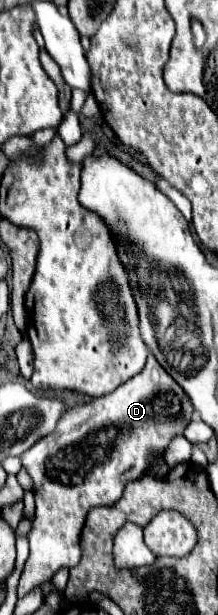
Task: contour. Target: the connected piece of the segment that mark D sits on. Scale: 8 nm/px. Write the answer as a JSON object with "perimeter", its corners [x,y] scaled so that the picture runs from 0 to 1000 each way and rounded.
{"perimeter":[[[683,577],[647,607],[601,613],[583,623],[546,626],[491,646],[427,649],[417,655],[307,668],[271,681],[234,707],[179,714],[133,733],[96,740],[96,750],[151,779],[170,828],[151,844],[151,863],[133,867],[142,896],[78,951],[78,974],[115,971],[151,951],[206,948],[261,925],[335,922],[344,915],[362,915],[372,909],[362,867],[381,860],[399,831],[436,821],[482,821],[482,824],[528,821],[555,811],[573,789],[592,782],[647,779],[693,759],[693,750],[748,740],[775,720],[812,707],[849,704],[876,675],[885,675],[885,659],[858,639],[839,636],[839,629],[812,626],[812,620],[729,593],[711,577]]]}

